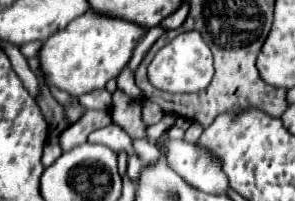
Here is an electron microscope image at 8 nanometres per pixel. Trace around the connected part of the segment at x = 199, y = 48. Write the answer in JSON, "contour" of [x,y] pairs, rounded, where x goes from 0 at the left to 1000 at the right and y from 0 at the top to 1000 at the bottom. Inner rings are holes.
{"contour":[[[661,149],[620,159],[546,239],[505,318],[505,408],[553,458],[675,458],[708,428],[722,388],[722,289],[688,179]]]}

